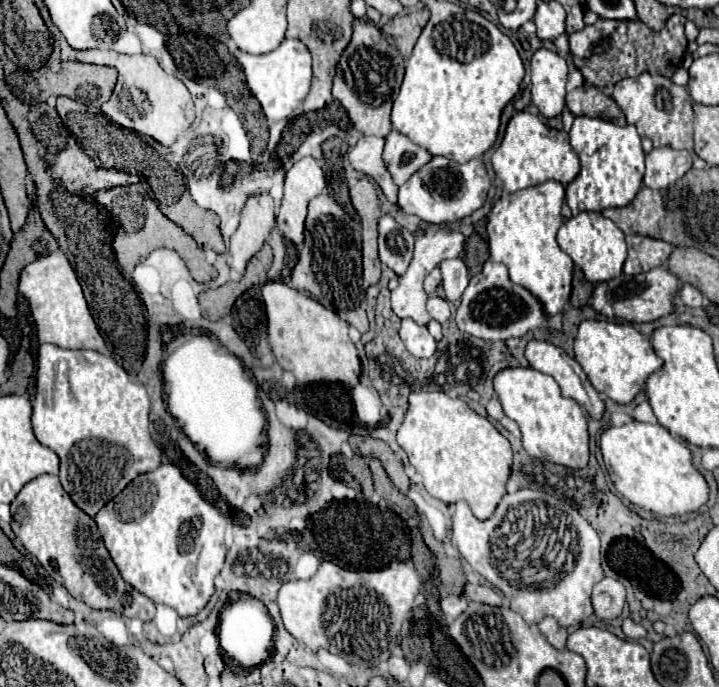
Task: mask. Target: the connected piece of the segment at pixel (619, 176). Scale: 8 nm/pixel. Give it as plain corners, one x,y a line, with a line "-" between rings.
577,116
569,130
569,142
581,160
579,174
565,186
565,200
573,214
583,210
601,212
605,208
627,206
635,198
645,172
645,154
635,126
617,126
603,118

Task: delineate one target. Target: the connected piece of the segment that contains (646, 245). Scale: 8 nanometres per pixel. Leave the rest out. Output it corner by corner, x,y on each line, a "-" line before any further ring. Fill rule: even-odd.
629,234
629,256
625,262
625,274
641,274
667,262
671,254
671,244
651,236

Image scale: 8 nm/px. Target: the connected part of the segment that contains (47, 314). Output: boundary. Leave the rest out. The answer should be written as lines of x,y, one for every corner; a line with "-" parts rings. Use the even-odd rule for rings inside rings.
55,250
43,258
37,258
35,262
27,264
19,278
19,292
27,298
31,306
31,314
37,326
37,340
39,344
49,342
57,344
61,348
89,348
101,354
109,354
93,316
87,308
81,284
67,260
67,256
61,250

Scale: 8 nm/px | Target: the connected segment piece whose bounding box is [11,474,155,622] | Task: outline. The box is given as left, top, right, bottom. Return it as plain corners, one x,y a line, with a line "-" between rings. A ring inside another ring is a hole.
43,474
27,482
11,502
11,514
11,528
25,550
31,552
47,570
47,574
55,582
63,584
73,598
85,602
95,610
105,608
129,618
141,618
143,622
155,616
153,600
149,600
145,594
141,594
121,578
101,540
95,520
73,504
59,482
59,476

